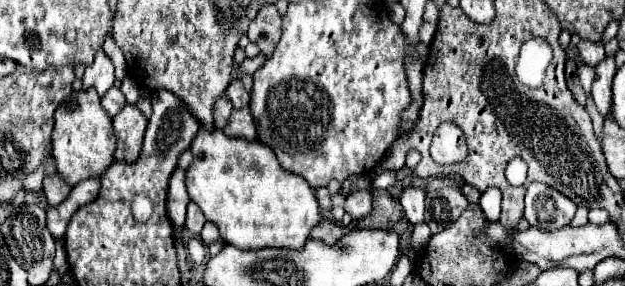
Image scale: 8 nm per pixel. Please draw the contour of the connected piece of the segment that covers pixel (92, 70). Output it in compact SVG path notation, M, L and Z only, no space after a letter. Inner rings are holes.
M98 50L94 62L86 66L82 82L84 88L96 88L98 96L104 96L114 86L114 66L104 50Z

